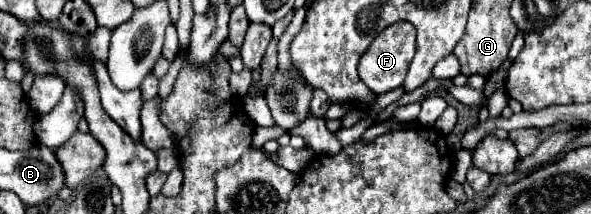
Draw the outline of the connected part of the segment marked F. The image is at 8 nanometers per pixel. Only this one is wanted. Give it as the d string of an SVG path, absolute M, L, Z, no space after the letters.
M398 22L382 30L370 44L370 48L364 52L358 64L358 68L362 68L362 82L376 94L384 94L402 86L404 76L408 72L408 62L410 58L414 58L414 48L416 48L416 32L410 22Z

